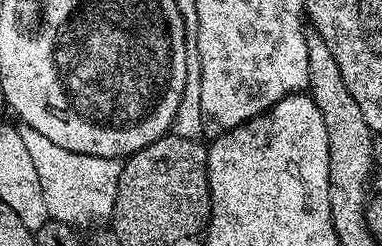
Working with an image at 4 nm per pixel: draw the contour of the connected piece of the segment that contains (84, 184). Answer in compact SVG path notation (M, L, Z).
M17 125L20 138L31 154L35 171L39 174L39 187L43 187L43 200L54 221L62 221L74 227L93 225L96 221L108 222L115 207L115 191L119 191L119 175L122 162L115 157L99 155L79 155L51 143L44 135L39 135L31 126Z

